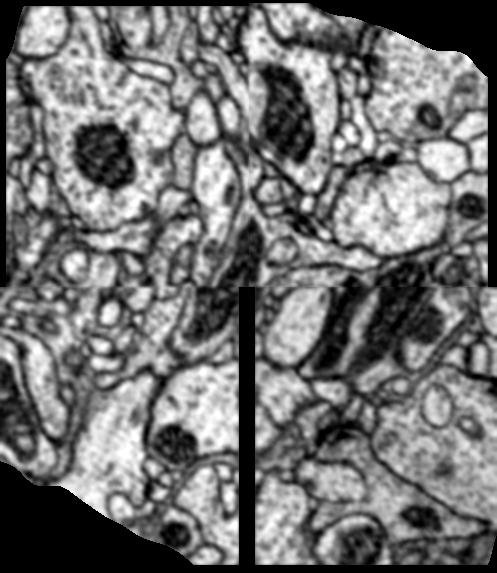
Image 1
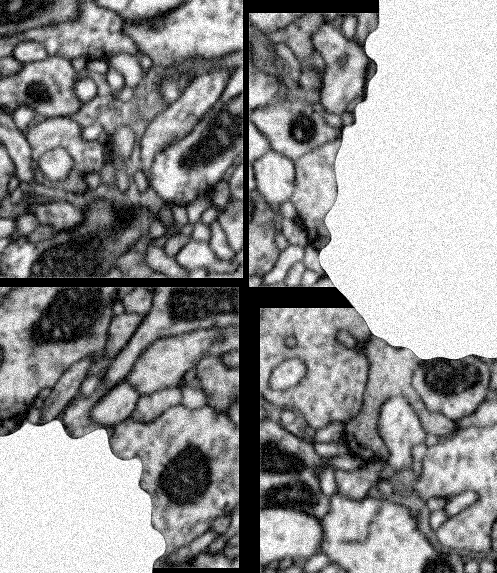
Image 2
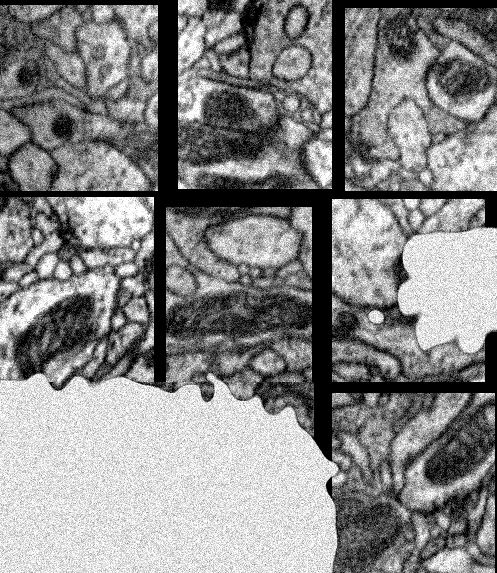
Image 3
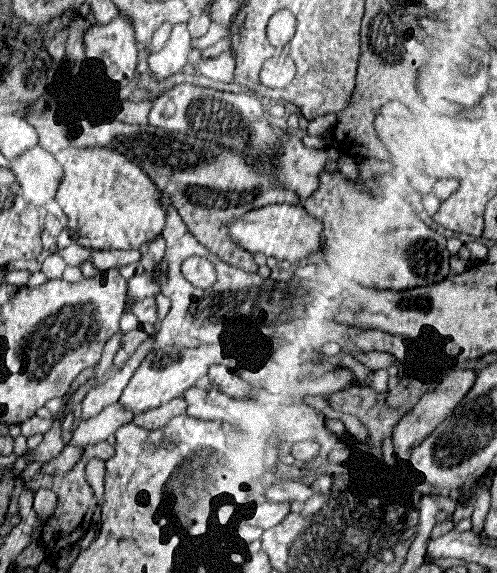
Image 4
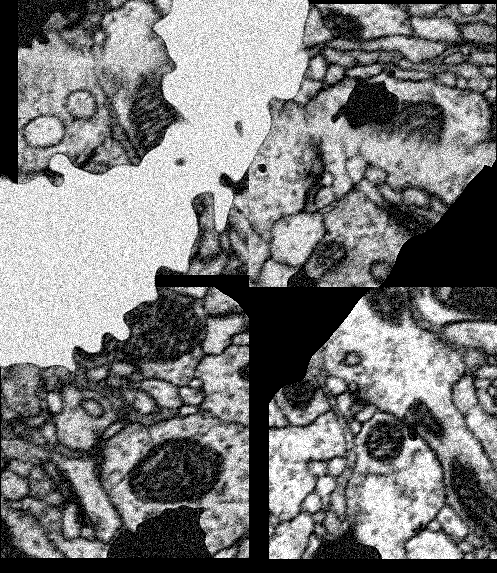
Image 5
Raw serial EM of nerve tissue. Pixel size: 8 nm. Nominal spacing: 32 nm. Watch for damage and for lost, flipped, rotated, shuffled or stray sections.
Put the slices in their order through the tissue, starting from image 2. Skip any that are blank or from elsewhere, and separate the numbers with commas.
2, 1, 3, 4, 5

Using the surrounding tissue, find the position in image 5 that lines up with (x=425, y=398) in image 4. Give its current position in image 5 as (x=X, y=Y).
(x=492, y=349)

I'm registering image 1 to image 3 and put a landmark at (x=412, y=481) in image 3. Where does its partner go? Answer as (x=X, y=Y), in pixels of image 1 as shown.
(x=0, y=342)

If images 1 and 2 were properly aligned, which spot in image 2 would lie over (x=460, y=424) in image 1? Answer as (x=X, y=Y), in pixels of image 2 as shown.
(x=295, y=344)

